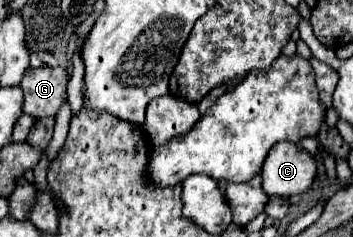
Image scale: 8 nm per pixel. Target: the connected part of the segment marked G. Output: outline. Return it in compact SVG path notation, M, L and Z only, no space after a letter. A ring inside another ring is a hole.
M40 67L26 69L20 83L24 91L22 111L30 117L54 117L60 105L66 101L68 75L62 67Z

